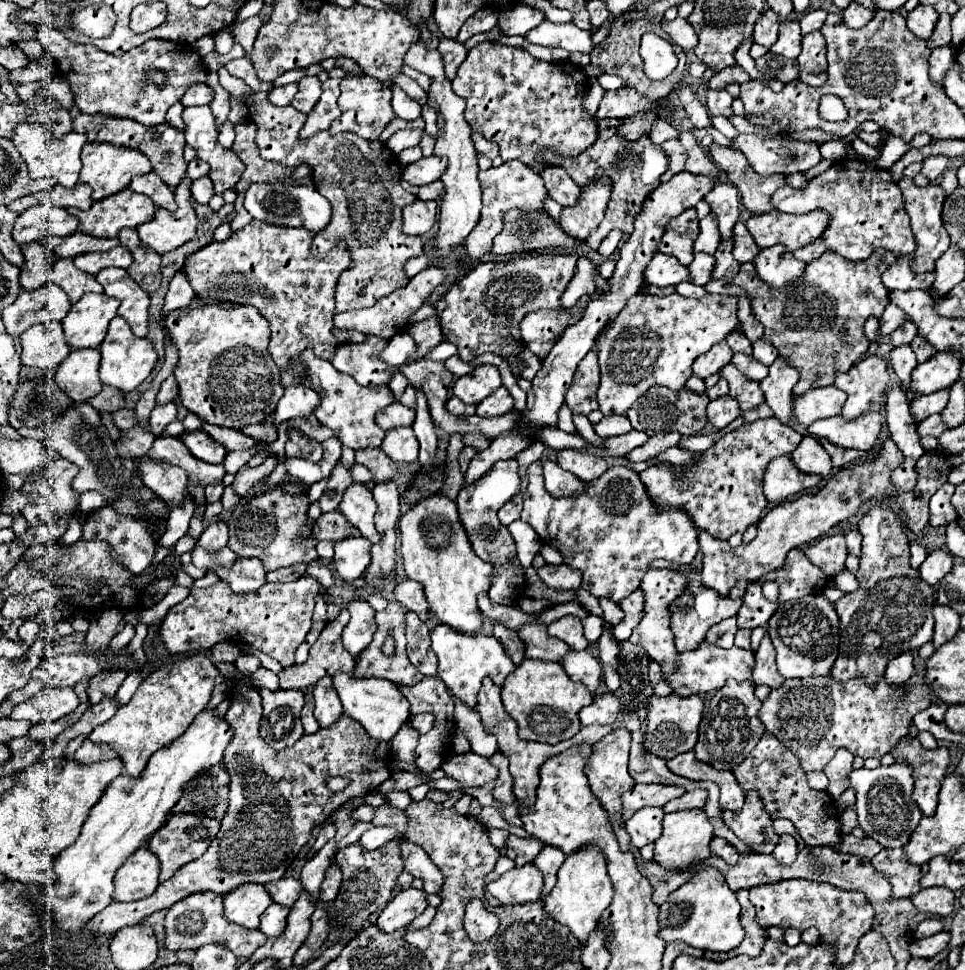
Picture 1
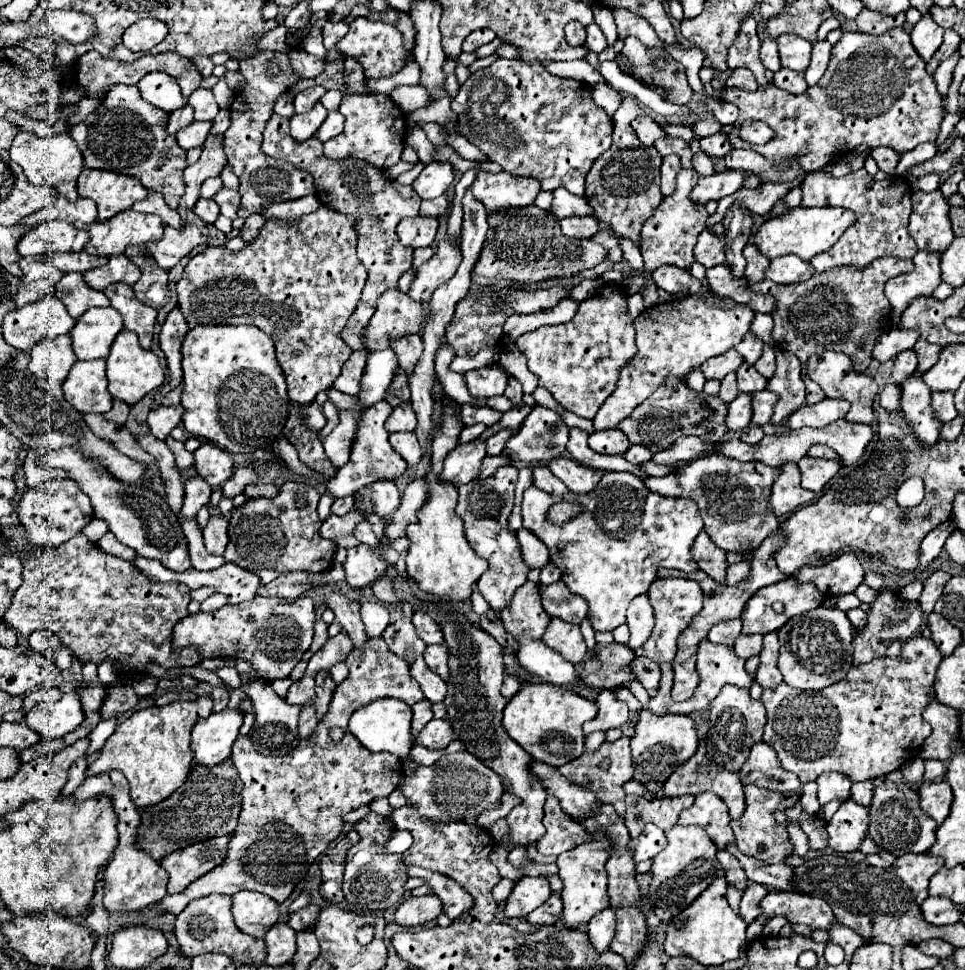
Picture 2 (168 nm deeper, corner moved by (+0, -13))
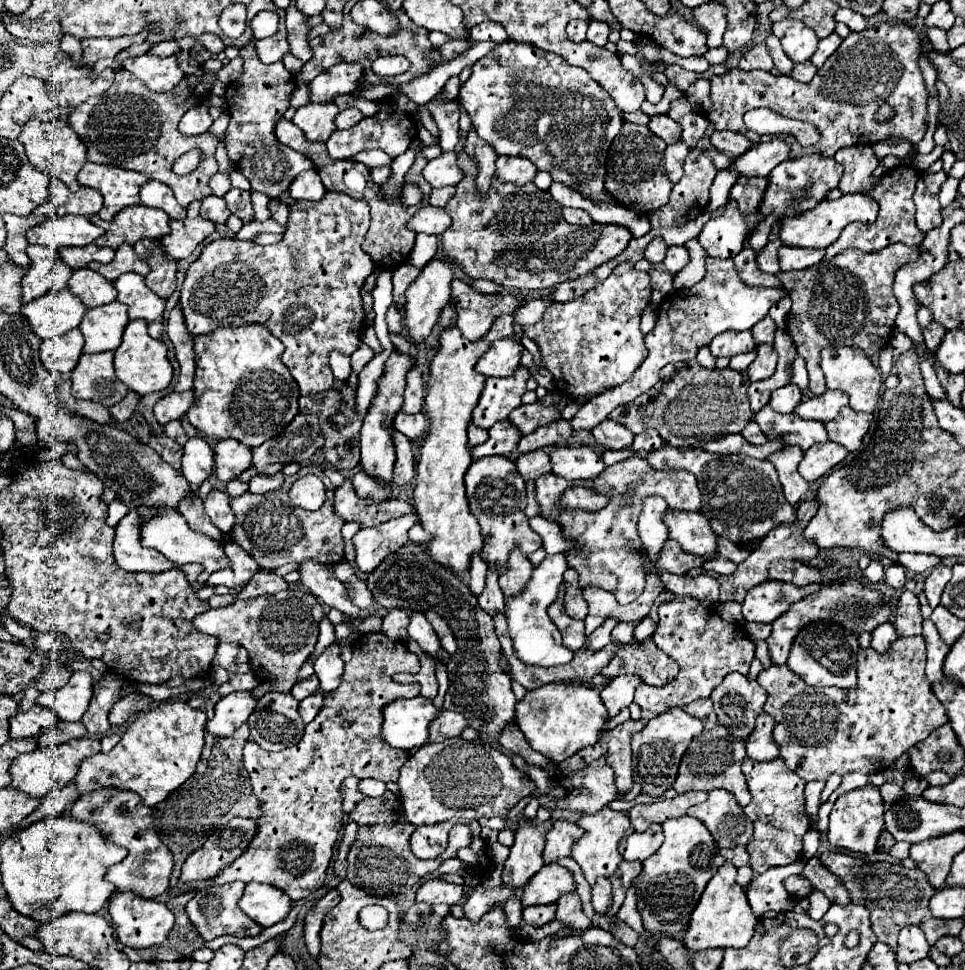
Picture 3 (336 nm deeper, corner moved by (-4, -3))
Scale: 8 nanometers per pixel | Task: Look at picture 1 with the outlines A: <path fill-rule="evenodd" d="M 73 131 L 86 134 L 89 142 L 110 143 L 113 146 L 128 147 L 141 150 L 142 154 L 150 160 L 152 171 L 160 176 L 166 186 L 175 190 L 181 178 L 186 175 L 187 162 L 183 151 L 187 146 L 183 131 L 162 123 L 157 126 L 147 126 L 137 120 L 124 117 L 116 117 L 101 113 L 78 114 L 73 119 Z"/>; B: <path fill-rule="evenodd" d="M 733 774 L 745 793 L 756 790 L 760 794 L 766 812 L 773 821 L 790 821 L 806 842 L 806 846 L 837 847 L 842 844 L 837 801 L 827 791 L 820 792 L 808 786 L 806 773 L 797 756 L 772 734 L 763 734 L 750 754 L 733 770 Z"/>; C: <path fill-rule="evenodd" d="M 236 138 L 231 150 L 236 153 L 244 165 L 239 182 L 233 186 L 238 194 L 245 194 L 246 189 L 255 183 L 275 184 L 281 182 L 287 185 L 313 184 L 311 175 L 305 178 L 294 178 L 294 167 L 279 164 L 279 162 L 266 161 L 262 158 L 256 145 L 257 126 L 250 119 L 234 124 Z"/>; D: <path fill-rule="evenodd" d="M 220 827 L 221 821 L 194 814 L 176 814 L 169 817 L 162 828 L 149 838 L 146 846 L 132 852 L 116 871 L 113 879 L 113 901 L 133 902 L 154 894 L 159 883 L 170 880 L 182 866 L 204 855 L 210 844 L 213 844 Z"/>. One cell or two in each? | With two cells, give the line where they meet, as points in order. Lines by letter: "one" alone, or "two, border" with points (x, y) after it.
A: one
B: one
C: one
D: two, border (145, 846), (159, 859), (159, 882)

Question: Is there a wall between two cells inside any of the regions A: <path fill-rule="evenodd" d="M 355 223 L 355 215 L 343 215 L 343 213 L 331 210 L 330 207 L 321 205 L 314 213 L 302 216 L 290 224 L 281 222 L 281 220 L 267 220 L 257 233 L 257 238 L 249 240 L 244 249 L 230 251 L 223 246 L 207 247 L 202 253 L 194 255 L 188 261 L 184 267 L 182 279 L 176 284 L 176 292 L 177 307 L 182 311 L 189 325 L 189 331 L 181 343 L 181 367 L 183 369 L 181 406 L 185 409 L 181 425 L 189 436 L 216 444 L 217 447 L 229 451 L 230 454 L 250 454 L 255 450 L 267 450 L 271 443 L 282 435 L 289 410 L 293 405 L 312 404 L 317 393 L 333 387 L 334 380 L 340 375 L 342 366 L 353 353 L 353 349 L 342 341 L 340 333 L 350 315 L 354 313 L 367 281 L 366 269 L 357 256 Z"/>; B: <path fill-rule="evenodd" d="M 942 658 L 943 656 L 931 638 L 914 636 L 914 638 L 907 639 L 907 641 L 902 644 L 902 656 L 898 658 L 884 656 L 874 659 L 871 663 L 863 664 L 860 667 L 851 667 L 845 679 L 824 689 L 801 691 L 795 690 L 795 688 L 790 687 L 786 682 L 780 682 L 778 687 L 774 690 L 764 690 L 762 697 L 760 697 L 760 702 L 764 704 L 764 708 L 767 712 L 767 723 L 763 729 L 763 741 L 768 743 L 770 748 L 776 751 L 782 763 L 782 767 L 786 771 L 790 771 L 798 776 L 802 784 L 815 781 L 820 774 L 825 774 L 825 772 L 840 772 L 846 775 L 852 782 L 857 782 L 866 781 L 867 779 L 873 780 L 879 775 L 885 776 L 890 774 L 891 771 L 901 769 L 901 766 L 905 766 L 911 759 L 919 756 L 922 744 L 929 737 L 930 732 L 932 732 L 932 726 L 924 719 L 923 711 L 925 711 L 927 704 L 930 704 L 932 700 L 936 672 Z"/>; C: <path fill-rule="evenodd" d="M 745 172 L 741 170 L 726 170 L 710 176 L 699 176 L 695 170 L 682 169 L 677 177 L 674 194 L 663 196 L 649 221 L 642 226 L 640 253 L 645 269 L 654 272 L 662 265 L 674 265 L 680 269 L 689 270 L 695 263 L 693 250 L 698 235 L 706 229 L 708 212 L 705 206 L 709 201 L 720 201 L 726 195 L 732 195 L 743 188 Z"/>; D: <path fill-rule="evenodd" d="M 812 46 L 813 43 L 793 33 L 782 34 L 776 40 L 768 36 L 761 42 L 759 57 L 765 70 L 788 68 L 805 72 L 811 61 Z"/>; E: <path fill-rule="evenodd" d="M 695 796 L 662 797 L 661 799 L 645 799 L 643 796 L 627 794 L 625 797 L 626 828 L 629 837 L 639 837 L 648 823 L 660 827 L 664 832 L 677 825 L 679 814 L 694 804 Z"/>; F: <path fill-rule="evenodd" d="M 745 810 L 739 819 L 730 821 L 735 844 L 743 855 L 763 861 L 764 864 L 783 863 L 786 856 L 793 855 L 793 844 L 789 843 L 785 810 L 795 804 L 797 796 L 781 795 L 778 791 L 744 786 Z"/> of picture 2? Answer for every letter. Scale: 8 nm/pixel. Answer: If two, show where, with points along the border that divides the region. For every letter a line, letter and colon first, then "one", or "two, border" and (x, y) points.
A: two, border (189, 328), (198, 324), (253, 324), (263, 330), (274, 345), (292, 405)
B: one
C: two, border (699, 176), (688, 196), (695, 204), (702, 204), (704, 206)
D: two, border (775, 40), (778, 54), (781, 67)
E: one
F: one

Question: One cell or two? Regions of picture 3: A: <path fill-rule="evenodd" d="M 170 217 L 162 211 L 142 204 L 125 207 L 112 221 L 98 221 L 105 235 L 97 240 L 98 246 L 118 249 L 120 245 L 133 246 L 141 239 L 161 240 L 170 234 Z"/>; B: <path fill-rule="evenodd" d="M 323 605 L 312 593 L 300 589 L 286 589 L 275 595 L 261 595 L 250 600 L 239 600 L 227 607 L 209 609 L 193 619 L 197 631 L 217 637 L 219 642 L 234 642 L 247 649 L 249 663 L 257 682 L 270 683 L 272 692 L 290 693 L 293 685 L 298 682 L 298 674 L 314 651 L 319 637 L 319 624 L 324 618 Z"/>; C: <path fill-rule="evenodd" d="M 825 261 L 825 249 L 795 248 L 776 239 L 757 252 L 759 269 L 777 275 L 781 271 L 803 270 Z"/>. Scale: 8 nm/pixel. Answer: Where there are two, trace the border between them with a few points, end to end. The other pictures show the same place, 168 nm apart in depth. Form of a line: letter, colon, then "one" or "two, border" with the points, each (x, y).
A: one
B: one
C: two, border (783, 244), (777, 251), (778, 264), (782, 270)

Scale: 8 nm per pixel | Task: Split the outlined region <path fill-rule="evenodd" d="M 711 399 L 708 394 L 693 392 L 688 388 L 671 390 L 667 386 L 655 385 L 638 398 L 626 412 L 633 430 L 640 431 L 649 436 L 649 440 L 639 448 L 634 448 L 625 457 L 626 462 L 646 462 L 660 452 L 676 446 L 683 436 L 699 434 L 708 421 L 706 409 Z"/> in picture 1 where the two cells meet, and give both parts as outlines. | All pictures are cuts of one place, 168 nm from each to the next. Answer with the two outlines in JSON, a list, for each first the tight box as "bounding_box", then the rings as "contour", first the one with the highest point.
[{"bounding_box":[626,385,711,437],"contour":[[[655,385],[638,398],[626,412],[633,430],[647,434],[649,437],[656,434],[679,432],[681,436],[699,434],[708,421],[706,409],[711,399],[708,394],[693,392],[688,388],[671,390],[667,386]]]},{"bounding_box":[625,432,682,462],"contour":[[[669,432],[668,434],[656,434],[655,436],[649,437],[649,440],[639,448],[634,448],[625,457],[626,462],[646,462],[655,456],[658,456],[660,452],[666,451],[668,448],[676,446],[680,438],[682,438],[679,432]]]}]

